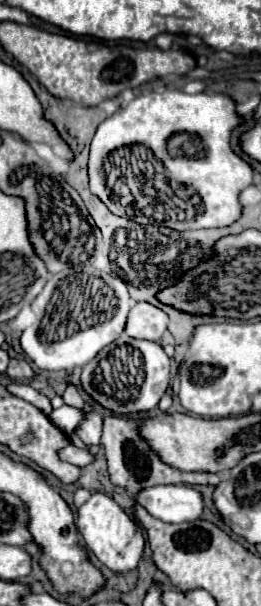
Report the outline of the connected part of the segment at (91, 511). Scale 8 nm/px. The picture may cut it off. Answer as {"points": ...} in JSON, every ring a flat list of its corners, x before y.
{"points":[[93,493,89,501,85,501,77,509,77,529,85,539,85,545,97,555,97,559,115,573,133,571,143,557,143,533,139,525,105,493]]}

